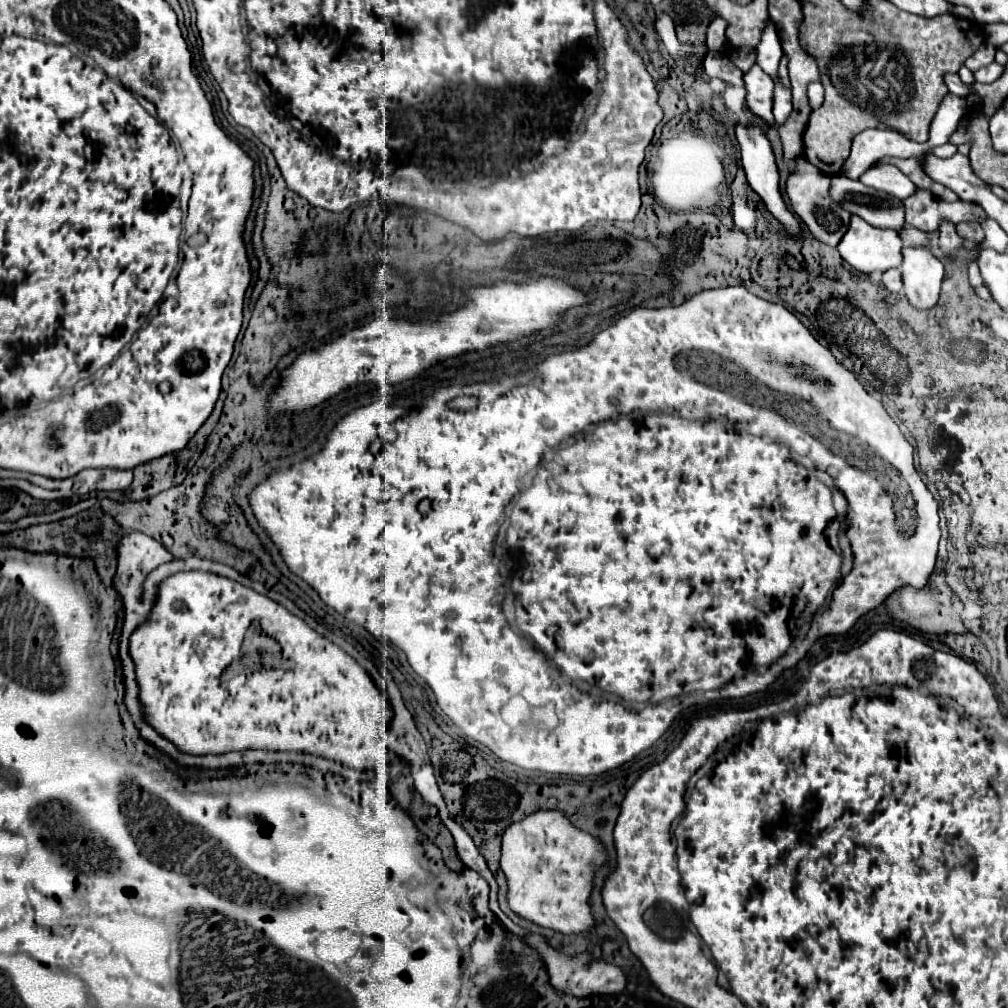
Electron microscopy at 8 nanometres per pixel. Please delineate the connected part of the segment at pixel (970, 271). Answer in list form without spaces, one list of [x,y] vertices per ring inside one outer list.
[[[969,261],[969,263],[967,263],[967,279],[969,279],[969,283],[971,283],[973,287],[985,287],[985,281],[983,281],[983,277],[981,277],[979,267],[977,267],[975,261]]]

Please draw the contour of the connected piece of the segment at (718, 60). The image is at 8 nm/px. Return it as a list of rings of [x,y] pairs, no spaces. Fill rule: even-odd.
[[[709,51],[707,59],[703,61],[703,67],[705,67],[707,77],[717,77],[717,79],[733,85],[733,87],[743,87],[743,83],[741,83],[743,71],[737,69],[725,53]]]

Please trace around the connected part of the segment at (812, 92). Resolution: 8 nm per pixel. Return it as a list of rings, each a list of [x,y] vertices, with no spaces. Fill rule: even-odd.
[[[809,83],[807,85],[807,99],[809,99],[809,107],[811,109],[819,109],[823,103],[823,87],[821,83]]]

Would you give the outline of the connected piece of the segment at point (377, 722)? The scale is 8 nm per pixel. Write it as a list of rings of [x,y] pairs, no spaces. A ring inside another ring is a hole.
[[[181,571],[163,579],[149,619],[129,637],[129,655],[135,663],[145,723],[187,755],[247,749],[299,751],[333,759],[355,771],[377,771],[387,763],[381,731],[391,727],[393,709],[375,679],[349,653],[321,637],[283,605],[237,581],[205,571]],[[251,635],[273,639],[279,645],[281,661],[275,665],[249,661],[243,643]]]

